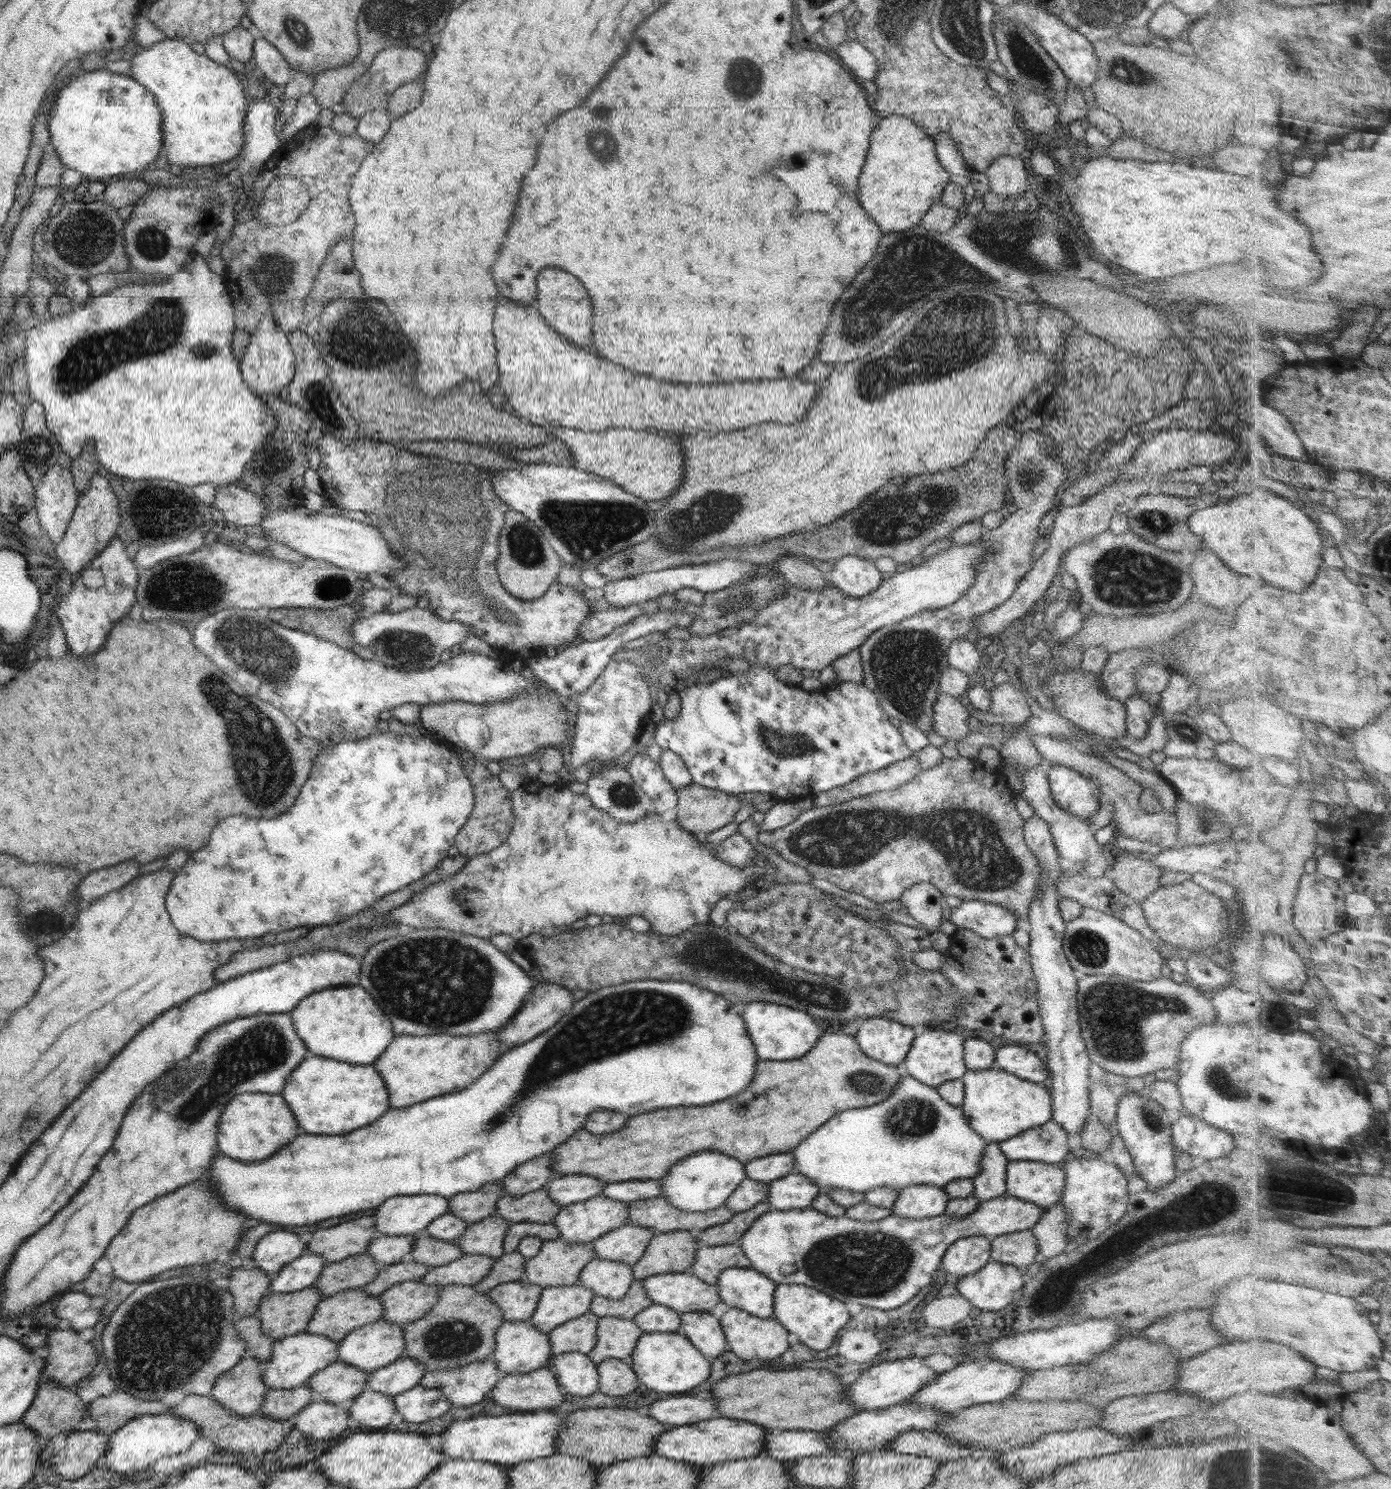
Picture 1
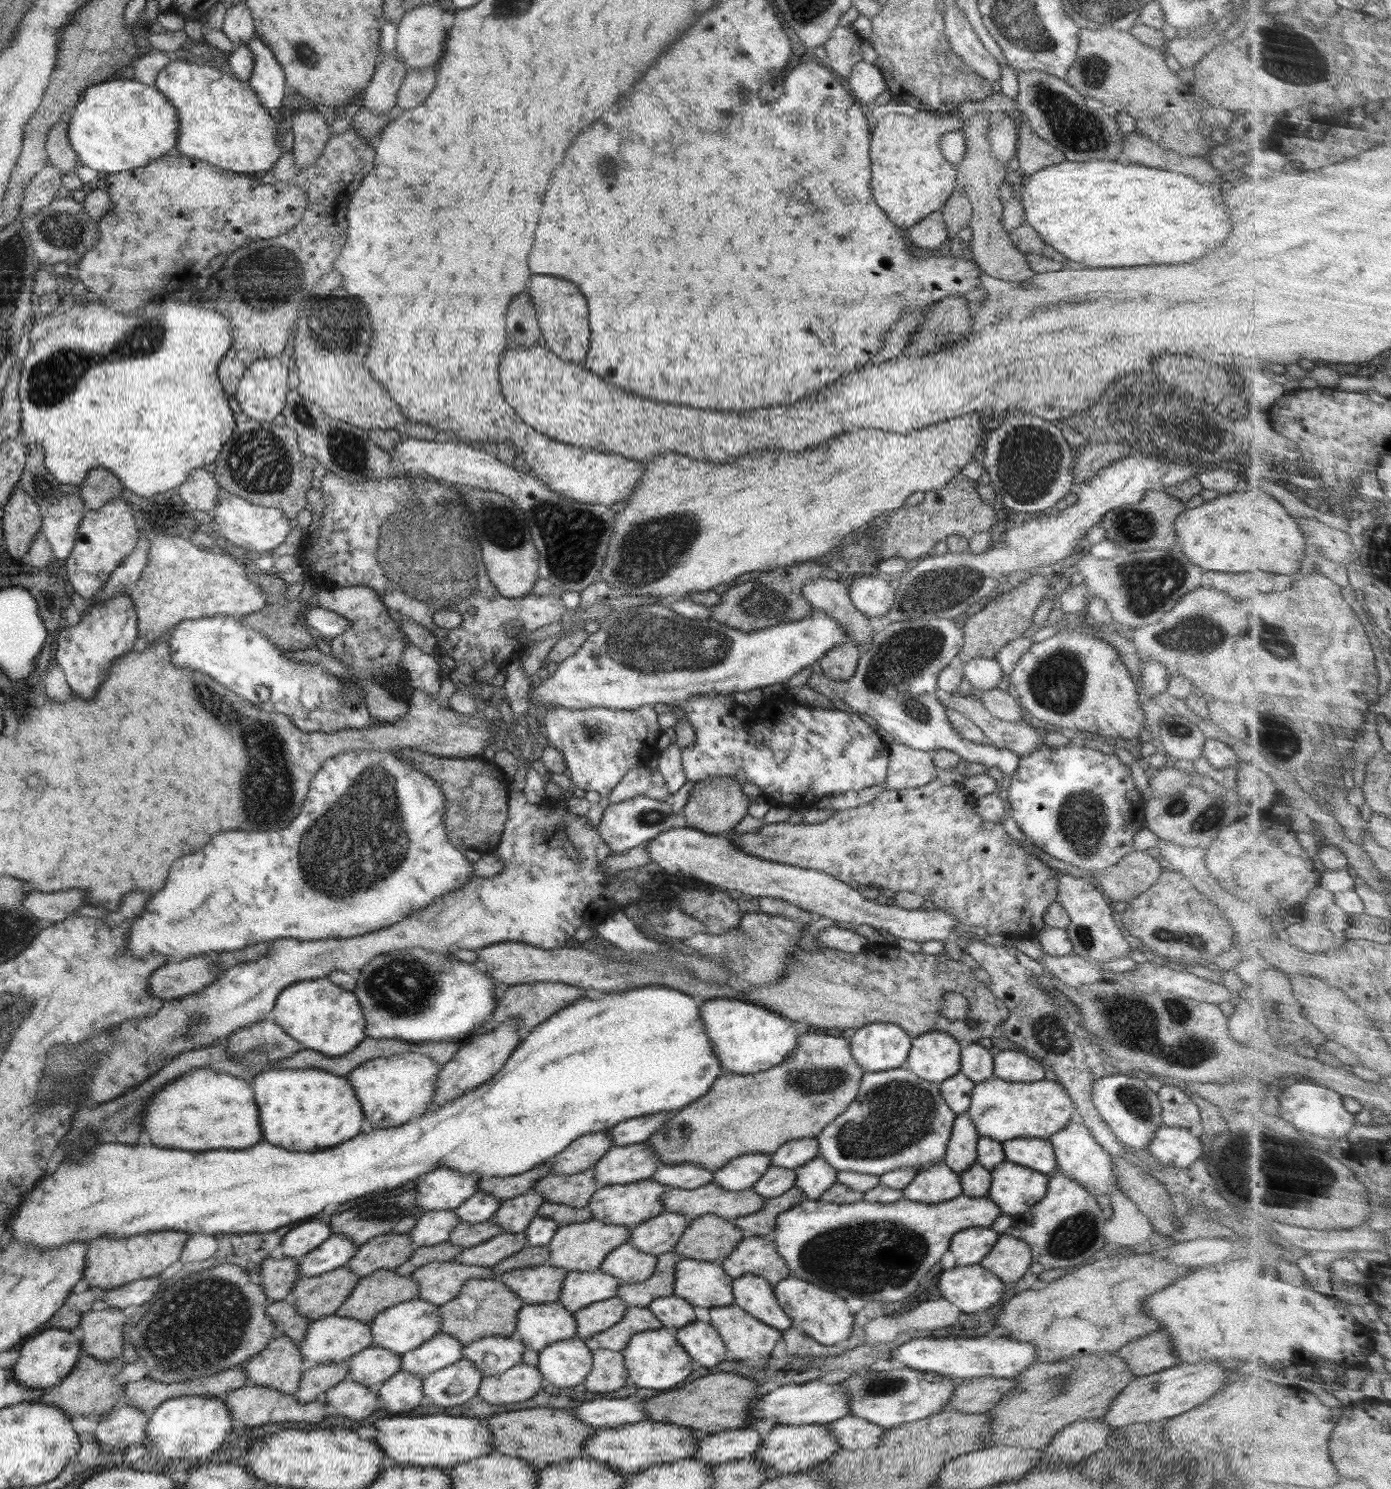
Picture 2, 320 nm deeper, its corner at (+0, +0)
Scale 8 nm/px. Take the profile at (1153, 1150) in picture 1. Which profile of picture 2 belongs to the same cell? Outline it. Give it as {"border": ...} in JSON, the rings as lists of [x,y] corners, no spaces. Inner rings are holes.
{"border":[[[1127,1075],[1101,1077],[1092,1083],[1091,1097],[1116,1138],[1132,1149],[1146,1149],[1156,1130],[1164,1125],[1159,1096],[1148,1087],[1145,1079]]]}

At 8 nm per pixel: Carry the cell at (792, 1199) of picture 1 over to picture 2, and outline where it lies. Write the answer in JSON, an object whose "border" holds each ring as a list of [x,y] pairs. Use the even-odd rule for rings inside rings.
{"border":[[[817,1155],[812,1160],[795,1169],[796,1188],[805,1194],[806,1199],[819,1199],[834,1183],[838,1171],[824,1158]]]}

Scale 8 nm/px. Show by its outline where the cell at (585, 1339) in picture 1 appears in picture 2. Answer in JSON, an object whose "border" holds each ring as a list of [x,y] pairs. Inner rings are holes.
{"border":[[[618,1295],[603,1301],[593,1302],[572,1314],[576,1320],[576,1337],[585,1341],[615,1326],[626,1313],[627,1304]]]}

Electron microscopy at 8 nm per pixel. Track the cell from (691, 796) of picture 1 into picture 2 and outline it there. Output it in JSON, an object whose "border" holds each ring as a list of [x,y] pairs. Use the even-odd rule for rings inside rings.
{"border":[[[708,777],[694,783],[690,789],[685,810],[682,812],[682,824],[708,835],[727,835],[746,816],[750,804],[749,798],[734,777]]]}

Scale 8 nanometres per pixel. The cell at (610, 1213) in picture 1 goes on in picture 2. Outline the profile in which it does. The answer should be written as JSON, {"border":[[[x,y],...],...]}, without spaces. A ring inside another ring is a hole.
{"border":[[[652,1179],[628,1184],[599,1186],[589,1198],[588,1207],[592,1211],[593,1218],[600,1222],[631,1228],[664,1212],[663,1195],[667,1189],[663,1184]]]}

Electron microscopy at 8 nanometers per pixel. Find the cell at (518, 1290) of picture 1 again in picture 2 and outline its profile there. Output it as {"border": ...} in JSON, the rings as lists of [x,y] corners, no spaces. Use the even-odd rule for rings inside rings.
{"border":[[[550,1264],[515,1268],[502,1273],[498,1279],[526,1304],[556,1302],[566,1278],[565,1268]]]}

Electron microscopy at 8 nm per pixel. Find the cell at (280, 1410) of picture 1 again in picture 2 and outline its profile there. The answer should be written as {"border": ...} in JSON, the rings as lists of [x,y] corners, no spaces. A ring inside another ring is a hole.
{"border":[[[348,1362],[340,1364],[318,1364],[302,1372],[298,1392],[293,1396],[300,1403],[320,1400],[330,1388],[348,1379]]]}

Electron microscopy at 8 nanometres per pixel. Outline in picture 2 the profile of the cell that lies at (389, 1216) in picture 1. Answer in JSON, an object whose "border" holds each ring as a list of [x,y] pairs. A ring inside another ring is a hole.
{"border":[[[438,1167],[423,1175],[417,1186],[416,1202],[422,1212],[455,1210],[467,1201],[479,1186],[479,1174],[463,1175],[448,1167]]]}

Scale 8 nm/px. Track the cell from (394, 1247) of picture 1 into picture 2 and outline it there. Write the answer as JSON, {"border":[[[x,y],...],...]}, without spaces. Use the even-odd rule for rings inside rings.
{"border":[[[431,1210],[422,1213],[409,1235],[415,1248],[432,1246],[448,1241],[450,1233],[459,1223],[460,1220],[453,1210]]]}

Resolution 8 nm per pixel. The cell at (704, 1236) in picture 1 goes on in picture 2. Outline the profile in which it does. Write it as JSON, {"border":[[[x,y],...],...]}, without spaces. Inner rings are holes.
{"border":[[[792,1187],[776,1198],[766,1199],[764,1206],[758,1212],[738,1217],[734,1223],[746,1235],[771,1237],[775,1233],[777,1216],[804,1198],[805,1194],[800,1189]]]}

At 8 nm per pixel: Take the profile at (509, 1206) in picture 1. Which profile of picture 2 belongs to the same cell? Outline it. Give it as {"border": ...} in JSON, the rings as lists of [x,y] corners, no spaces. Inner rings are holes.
{"border":[[[593,1169],[576,1174],[547,1174],[534,1186],[533,1190],[545,1198],[545,1202],[567,1204],[574,1208],[584,1208],[589,1204],[589,1198],[599,1187],[595,1181]]]}

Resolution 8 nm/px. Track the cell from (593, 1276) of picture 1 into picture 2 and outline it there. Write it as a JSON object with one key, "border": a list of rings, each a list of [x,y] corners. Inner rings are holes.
{"border":[[[626,1242],[606,1255],[600,1270],[615,1276],[620,1283],[637,1283],[647,1281],[651,1277],[656,1263],[657,1257]]]}

